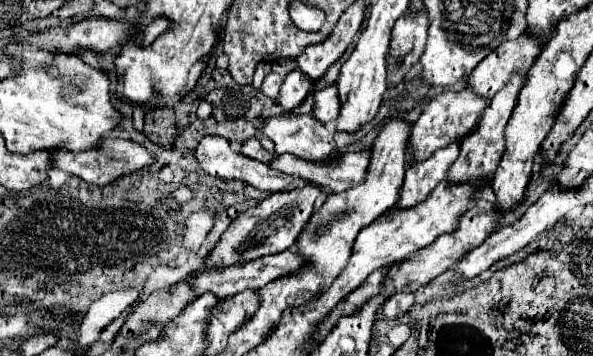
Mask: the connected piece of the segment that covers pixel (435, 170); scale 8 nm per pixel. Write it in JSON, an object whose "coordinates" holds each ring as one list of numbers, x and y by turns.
{"coordinates":[[459,142,439,148,433,152,433,156,421,164,413,164,405,170,405,184,401,188,401,196,397,202,397,208,409,208,413,204,423,202,431,190,447,178,447,172,451,164,459,156]]}

